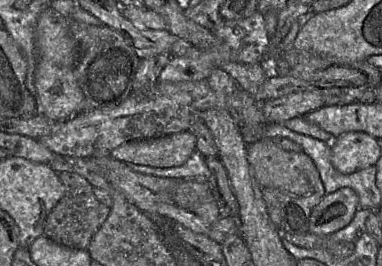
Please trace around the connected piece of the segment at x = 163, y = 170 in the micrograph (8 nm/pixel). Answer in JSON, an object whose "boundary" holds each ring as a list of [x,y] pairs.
{"boundary":[[[197,149],[180,166],[150,167],[133,163],[126,164],[136,172],[156,177],[182,178],[198,182],[207,182],[210,177],[210,171],[205,163],[205,157]]]}

